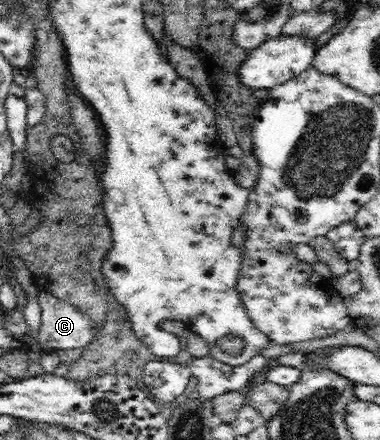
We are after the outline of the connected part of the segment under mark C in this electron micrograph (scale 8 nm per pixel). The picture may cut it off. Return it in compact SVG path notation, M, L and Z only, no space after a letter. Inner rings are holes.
M37 292L37 298L41 305L42 326L38 332L38 344L42 351L57 350L63 348L85 348L93 340L94 326L83 312L80 312L69 302L50 294L49 292Z

